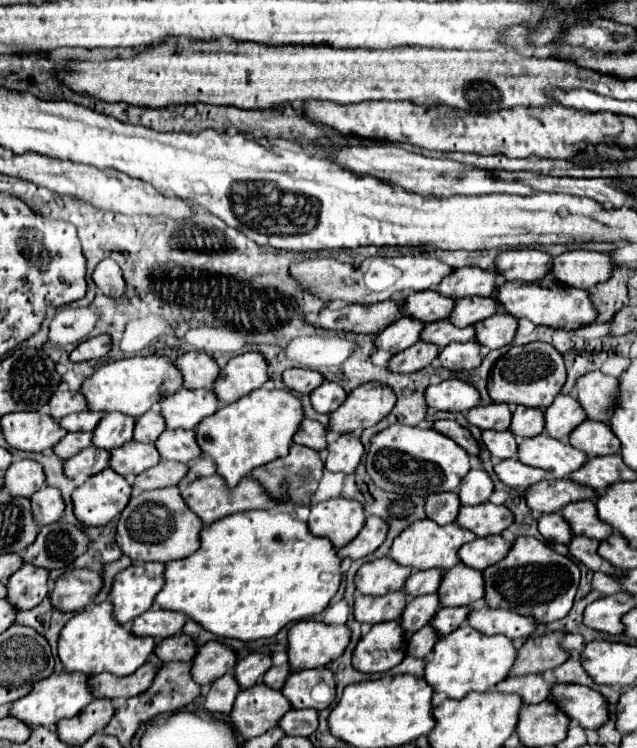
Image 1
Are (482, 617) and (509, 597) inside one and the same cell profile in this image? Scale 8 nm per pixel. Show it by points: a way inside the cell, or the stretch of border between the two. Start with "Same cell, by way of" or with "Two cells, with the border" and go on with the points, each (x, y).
Two cells, with the border (486, 606), (491, 609), (511, 610), (513, 613), (519, 614), (520, 616), (532, 617), (537, 625)

